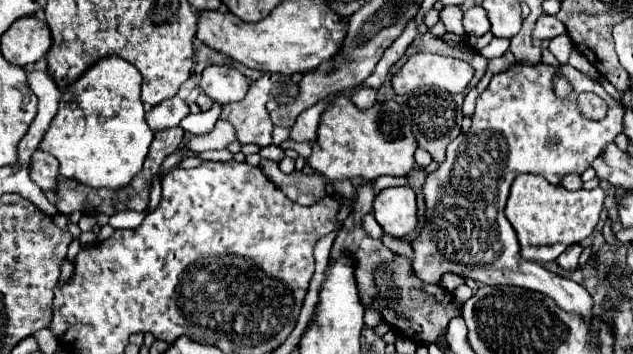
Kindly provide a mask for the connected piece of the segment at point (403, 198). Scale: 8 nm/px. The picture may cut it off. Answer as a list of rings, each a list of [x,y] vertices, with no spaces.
[[[409,186],[381,190],[373,200],[373,216],[387,234],[405,238],[417,226],[415,192]]]

